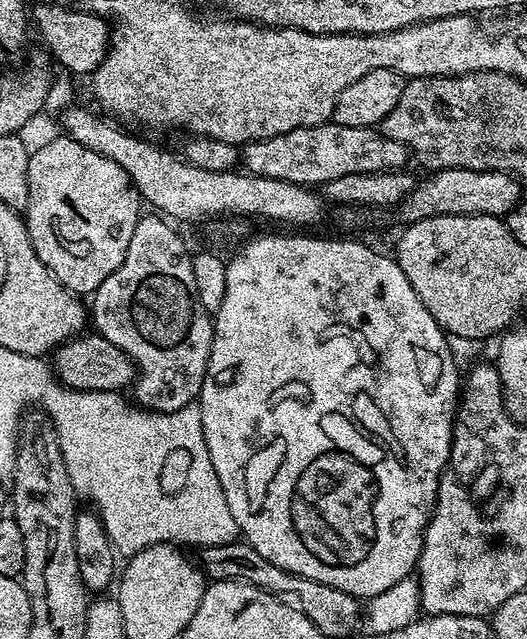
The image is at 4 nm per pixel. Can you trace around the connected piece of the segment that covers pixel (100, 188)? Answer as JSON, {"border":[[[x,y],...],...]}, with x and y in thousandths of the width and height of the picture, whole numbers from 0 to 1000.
{"border":[[[114,211],[97,224],[87,225],[78,236],[59,241],[55,249],[55,318],[47,329],[51,366],[63,380],[63,393],[70,399],[70,405],[78,405],[78,412],[85,412],[89,423],[135,459],[144,462],[178,460],[180,452],[192,449],[192,443],[199,443],[199,437],[207,437],[207,430],[214,430],[214,424],[222,424],[222,418],[230,418],[230,412],[237,405],[237,393],[245,393],[245,374],[252,374],[252,355],[260,355],[268,338],[264,321],[268,322],[264,300],[235,264],[222,261],[222,255],[214,255],[214,249],[199,249],[199,243],[184,243],[184,236],[169,236],[169,230],[154,230],[154,224],[146,224],[135,214]]]}

